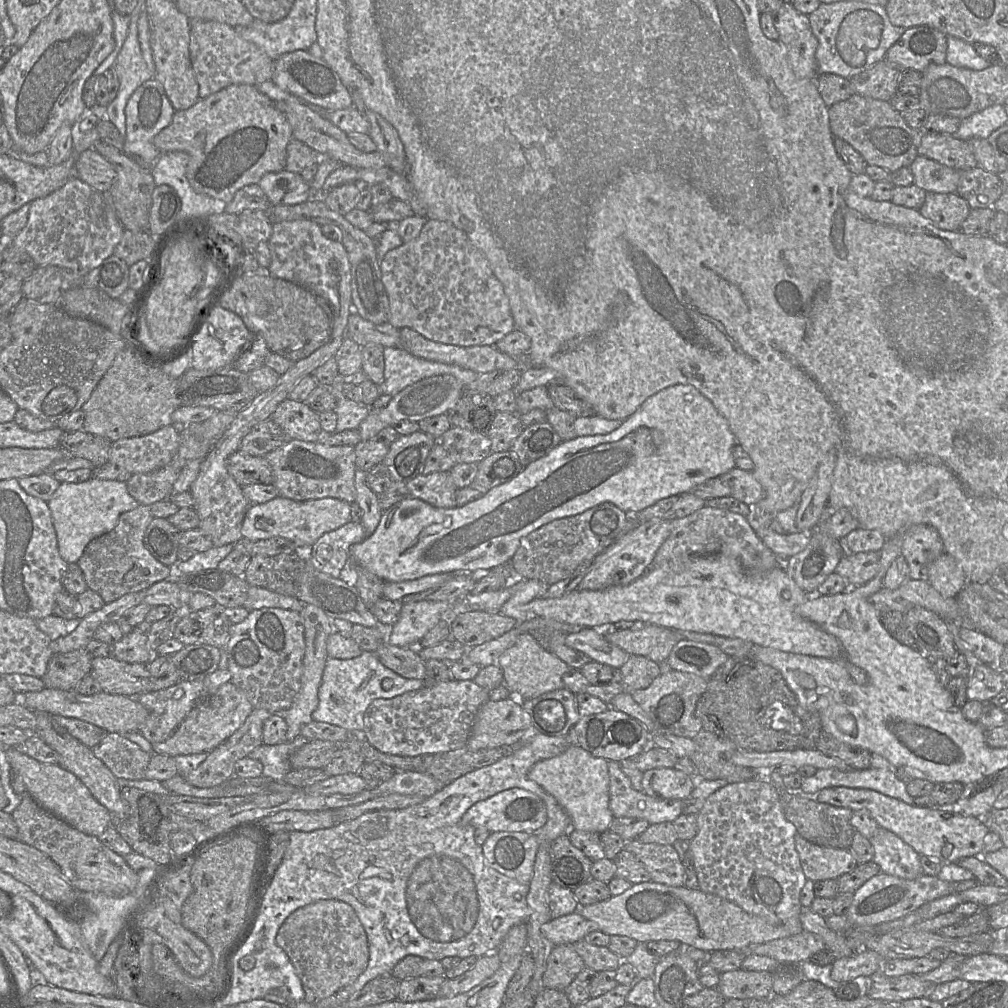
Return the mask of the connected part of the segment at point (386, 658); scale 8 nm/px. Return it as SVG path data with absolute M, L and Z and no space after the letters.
M383 642L376 650L379 660L389 669L405 678L426 677L426 666L418 653L418 647L399 647Z

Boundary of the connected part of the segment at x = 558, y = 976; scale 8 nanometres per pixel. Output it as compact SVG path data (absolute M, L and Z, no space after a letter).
M555 945L548 959L542 986L565 991L584 967L586 966L583 959L572 945Z

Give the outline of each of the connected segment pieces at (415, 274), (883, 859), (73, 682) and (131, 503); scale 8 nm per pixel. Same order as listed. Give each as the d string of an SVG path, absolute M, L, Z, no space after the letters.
M426 220L416 238L385 254L380 269L389 300L387 323L398 329L410 328L427 340L461 347L494 346L515 329L508 298L486 258L464 232L448 222Z
M878 827L870 838L873 860L881 871L904 879L916 879L923 874L920 855L895 833Z
M86 648L53 654L41 679L46 688L72 690L91 672L92 659Z
M93 477L80 483L61 483L47 503L57 535L60 556L68 564L79 560L91 540L110 532L122 513L139 505L129 494L126 482Z

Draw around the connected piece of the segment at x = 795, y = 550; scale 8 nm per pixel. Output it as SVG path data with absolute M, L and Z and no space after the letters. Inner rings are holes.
M760 527L755 533L764 545L781 560L787 560L798 554L805 549L809 542L809 533L804 532L779 534L771 529L764 529Z

